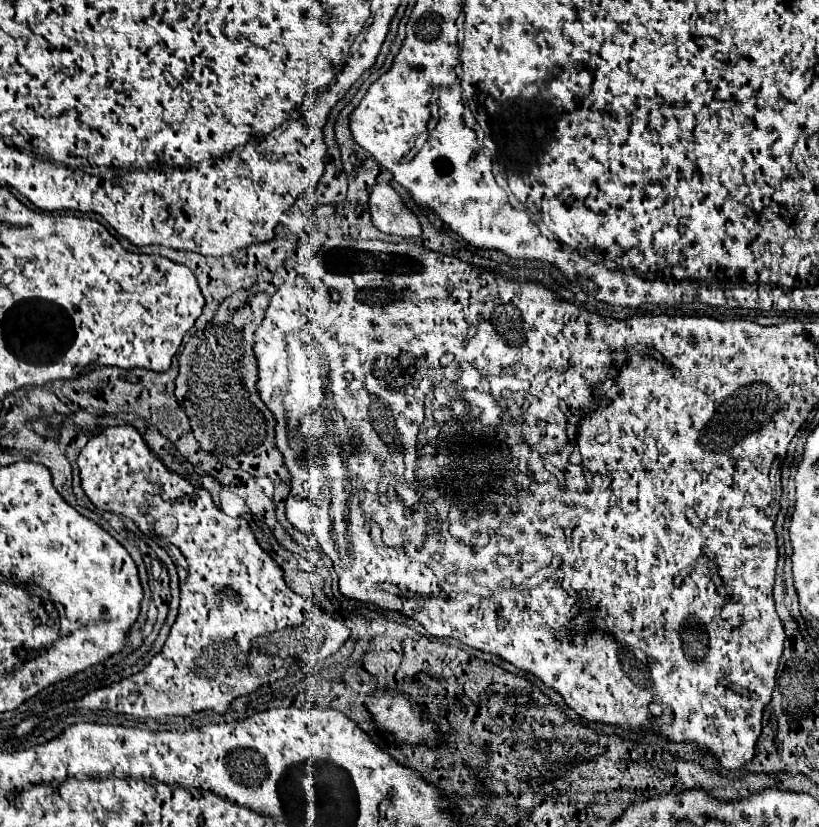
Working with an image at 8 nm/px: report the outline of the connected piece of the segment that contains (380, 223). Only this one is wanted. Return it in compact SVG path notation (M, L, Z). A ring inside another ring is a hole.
M384 181L372 187L370 215L372 223L384 233L402 237L420 237L422 233L418 217L412 213L412 209L404 205L402 197Z

